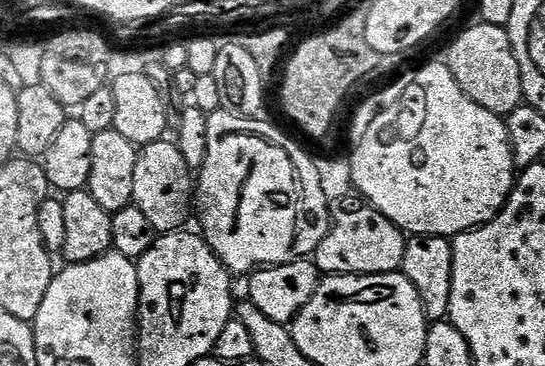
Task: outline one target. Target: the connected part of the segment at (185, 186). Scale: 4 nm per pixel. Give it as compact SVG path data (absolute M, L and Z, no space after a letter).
M162 141L140 148L135 165L135 193L132 206L143 209L147 221L158 233L180 231L189 219L189 210L195 207L195 175L183 161L176 142Z

